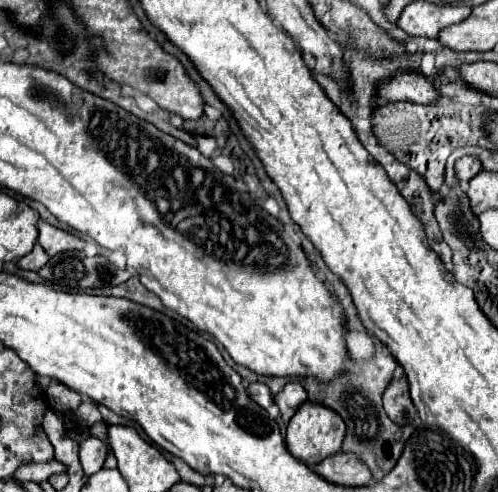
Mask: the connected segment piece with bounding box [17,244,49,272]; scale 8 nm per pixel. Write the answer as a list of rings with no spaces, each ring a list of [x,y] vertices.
[[[35,244],[35,248],[27,256],[23,256],[23,258],[17,260],[17,266],[23,268],[23,270],[35,270],[37,272],[47,260],[49,260],[47,252],[39,244]]]

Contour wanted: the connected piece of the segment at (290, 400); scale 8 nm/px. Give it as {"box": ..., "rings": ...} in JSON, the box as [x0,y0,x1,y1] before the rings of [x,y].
{"box":[275,382,307,422],"rings":[[[289,382],[289,384],[285,384],[285,388],[275,396],[275,402],[277,402],[279,410],[281,410],[283,420],[287,422],[287,420],[297,412],[297,408],[299,408],[303,402],[307,402],[307,392],[305,392],[305,388],[303,388],[299,382]]]}

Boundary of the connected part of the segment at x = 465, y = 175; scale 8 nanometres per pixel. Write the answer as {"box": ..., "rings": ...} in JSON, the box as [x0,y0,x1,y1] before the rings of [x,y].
{"box":[455,158,481,182],"rings":[[[461,158],[455,164],[455,178],[459,182],[467,182],[475,174],[479,174],[479,170],[481,170],[481,164],[477,158]]]}

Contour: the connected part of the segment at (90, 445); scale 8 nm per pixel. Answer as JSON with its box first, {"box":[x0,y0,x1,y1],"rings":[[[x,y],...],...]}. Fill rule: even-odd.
{"box":[79,436,107,476],"rings":[[[93,436],[85,438],[79,444],[79,462],[85,476],[93,476],[95,472],[99,472],[105,462],[105,456],[107,456],[107,446]]]}

